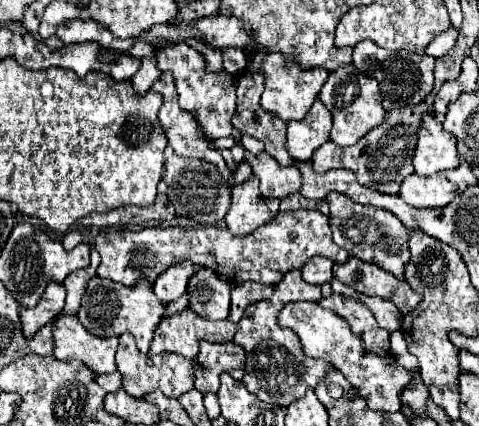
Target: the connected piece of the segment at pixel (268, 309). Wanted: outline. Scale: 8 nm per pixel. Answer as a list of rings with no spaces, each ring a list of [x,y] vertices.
[[[288,271],[288,275],[282,277],[282,281],[276,285],[274,297],[268,301],[258,301],[248,307],[244,313],[244,319],[238,323],[240,331],[234,337],[234,343],[244,347],[246,351],[246,375],[242,383],[248,387],[250,393],[254,393],[260,401],[272,403],[278,407],[288,407],[296,399],[302,399],[306,389],[314,389],[320,381],[324,381],[326,371],[330,371],[330,363],[324,363],[320,359],[306,357],[300,345],[298,335],[292,329],[278,325],[278,313],[286,303],[292,301],[318,301],[320,287],[314,287],[310,283],[304,283],[300,277],[300,271]]]

